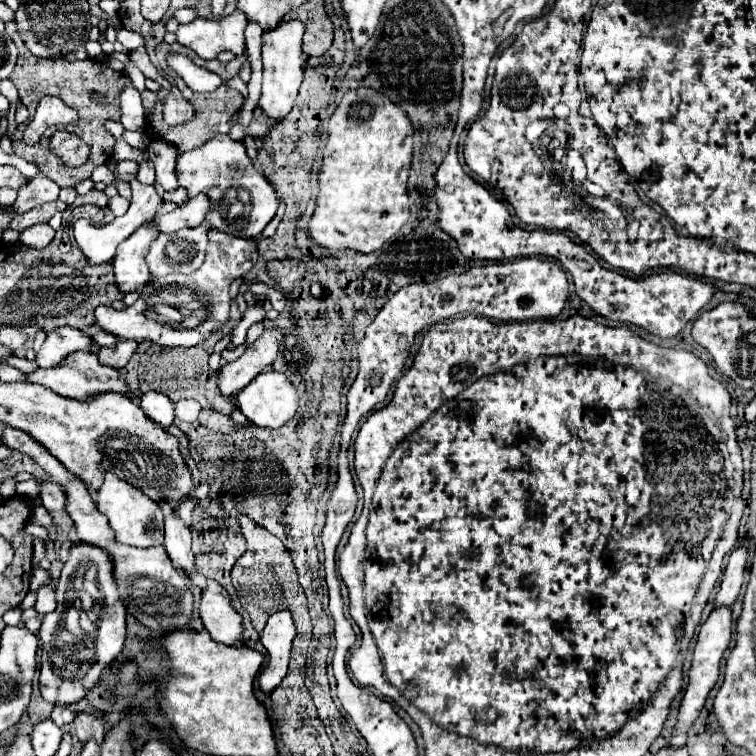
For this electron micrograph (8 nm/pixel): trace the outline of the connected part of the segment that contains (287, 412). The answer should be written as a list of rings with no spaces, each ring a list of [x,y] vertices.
[[[262,372],[240,392],[238,408],[254,424],[264,428],[280,428],[298,410],[298,396],[290,380],[276,372]]]

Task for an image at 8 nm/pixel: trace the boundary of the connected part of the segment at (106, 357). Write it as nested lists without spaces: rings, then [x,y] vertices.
[[[118,340],[114,346],[102,346],[98,352],[100,364],[120,370],[128,364],[128,360],[136,352],[136,348],[138,348],[136,340]]]

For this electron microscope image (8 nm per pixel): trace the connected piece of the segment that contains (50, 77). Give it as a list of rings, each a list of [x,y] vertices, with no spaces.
[[[12,22],[6,24],[6,32],[10,34],[14,44],[18,46],[18,62],[16,62],[10,80],[14,82],[18,94],[20,94],[20,100],[28,106],[30,118],[36,112],[36,106],[44,96],[58,96],[66,106],[70,106],[78,112],[76,134],[78,134],[78,138],[82,138],[90,146],[90,158],[84,166],[70,168],[70,166],[64,166],[58,158],[52,160],[52,158],[40,158],[40,156],[30,158],[28,156],[28,162],[34,162],[40,168],[40,172],[44,176],[48,176],[50,180],[54,180],[60,188],[74,188],[78,182],[90,178],[92,170],[96,166],[106,164],[112,158],[112,148],[114,148],[116,138],[104,130],[104,120],[120,120],[118,94],[126,84],[130,84],[130,80],[122,72],[114,72],[110,66],[108,66],[108,72],[102,72],[102,66],[94,60],[68,62],[68,60],[60,60],[60,58],[36,58],[26,48]]]

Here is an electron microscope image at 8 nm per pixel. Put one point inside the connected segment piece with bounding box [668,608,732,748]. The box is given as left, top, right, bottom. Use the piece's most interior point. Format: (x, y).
(714, 637)

